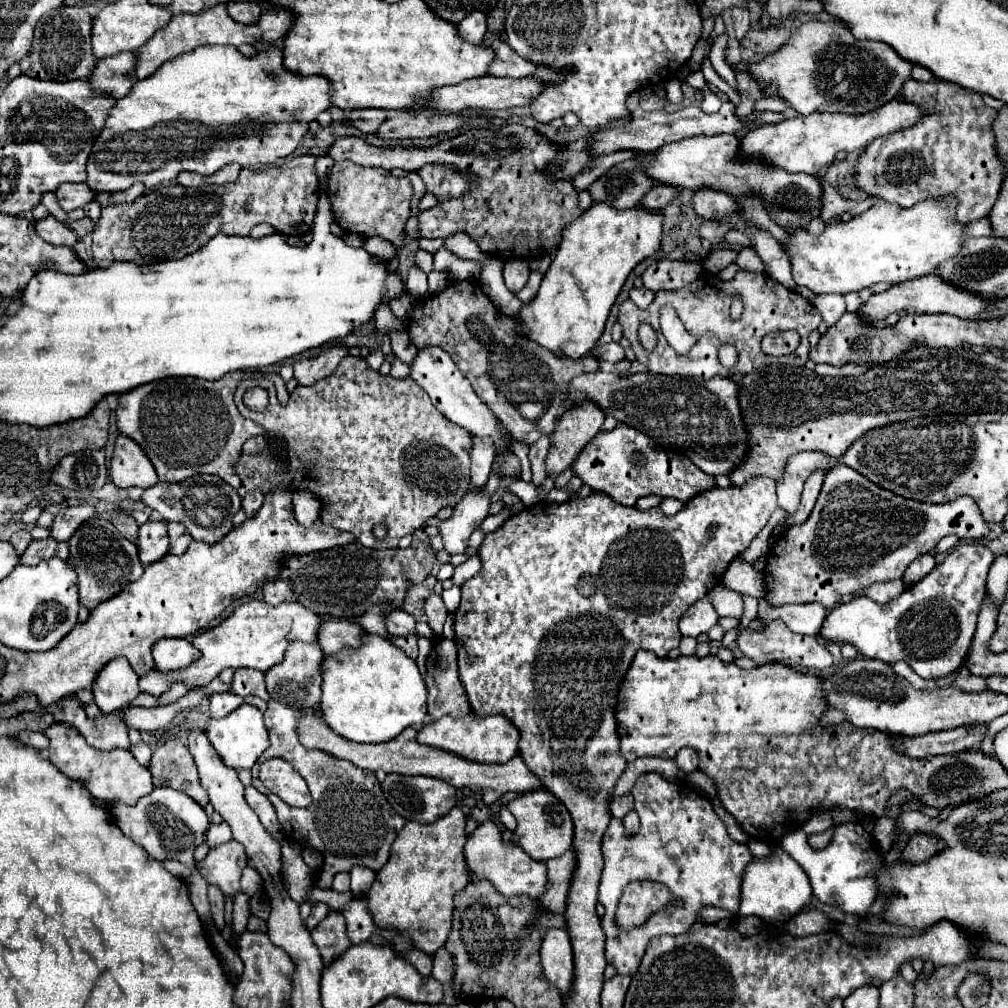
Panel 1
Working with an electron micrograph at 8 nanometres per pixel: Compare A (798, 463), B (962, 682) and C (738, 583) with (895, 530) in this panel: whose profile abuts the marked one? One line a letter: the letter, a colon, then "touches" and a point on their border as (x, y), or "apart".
A: touches (832, 466)
B: apart
C: touches (765, 584)

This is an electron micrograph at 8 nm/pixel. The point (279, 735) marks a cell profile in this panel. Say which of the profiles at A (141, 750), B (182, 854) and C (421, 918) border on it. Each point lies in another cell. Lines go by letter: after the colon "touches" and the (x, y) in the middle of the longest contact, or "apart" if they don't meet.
A: apart
B: apart
C: touches (391, 847)

